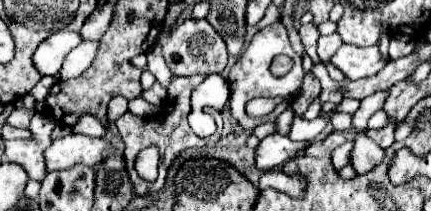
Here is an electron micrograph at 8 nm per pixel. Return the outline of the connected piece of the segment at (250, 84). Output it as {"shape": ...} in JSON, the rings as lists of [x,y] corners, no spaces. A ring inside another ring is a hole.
{"shape":[[[276,22],[276,24],[272,24],[272,26],[266,26],[266,28],[258,30],[258,32],[252,36],[248,48],[238,56],[236,64],[232,64],[232,68],[230,68],[228,84],[230,84],[230,114],[232,114],[232,118],[242,126],[242,130],[252,132],[258,124],[262,124],[262,122],[268,120],[268,118],[250,118],[250,116],[246,114],[246,102],[252,100],[252,98],[258,98],[258,96],[266,96],[266,98],[282,98],[282,102],[280,102],[280,104],[276,106],[276,110],[272,112],[272,120],[276,120],[276,118],[290,106],[290,100],[292,100],[294,92],[300,90],[302,78],[304,78],[302,58],[292,50],[290,40],[288,40],[288,32],[286,32],[284,24],[282,24],[282,22]],[[276,54],[286,54],[286,56],[290,56],[290,58],[294,60],[294,68],[292,68],[286,76],[282,76],[282,78],[278,78],[278,76],[274,76],[274,74],[270,72],[270,62],[272,62],[272,58],[274,58]]]}

